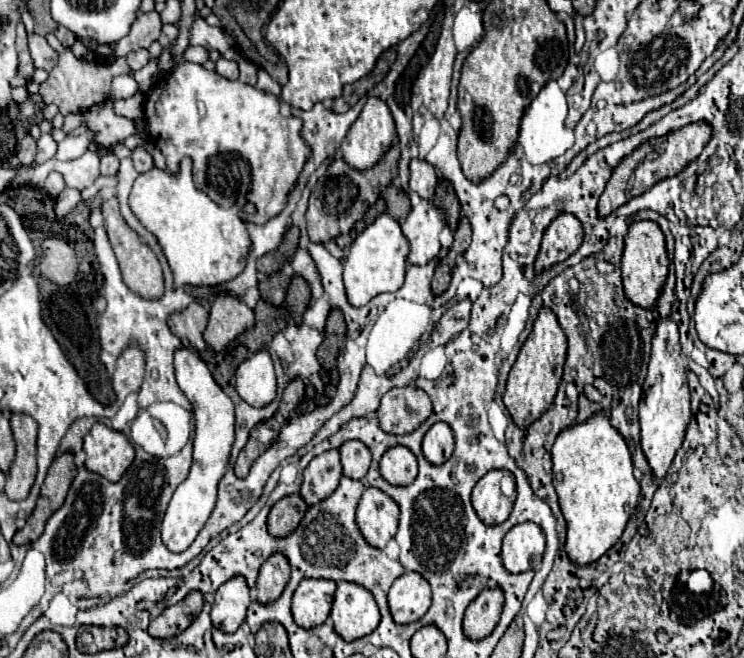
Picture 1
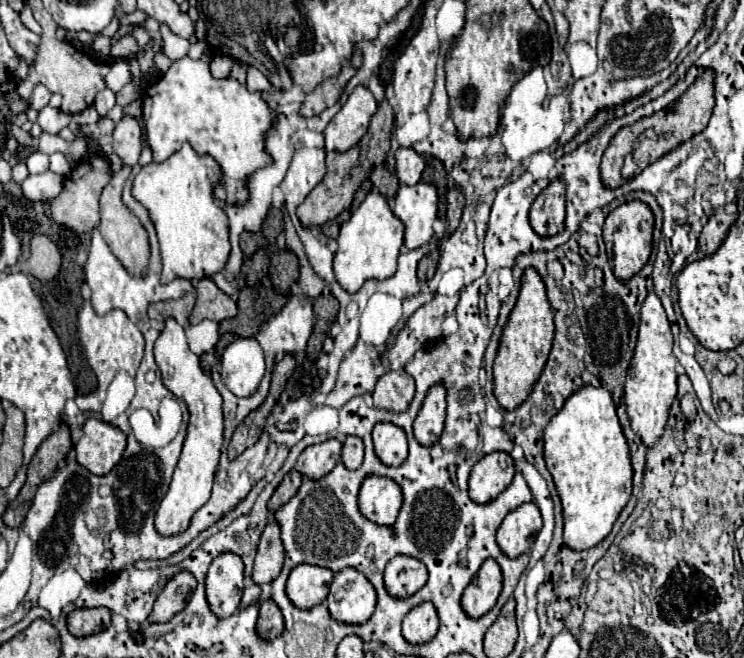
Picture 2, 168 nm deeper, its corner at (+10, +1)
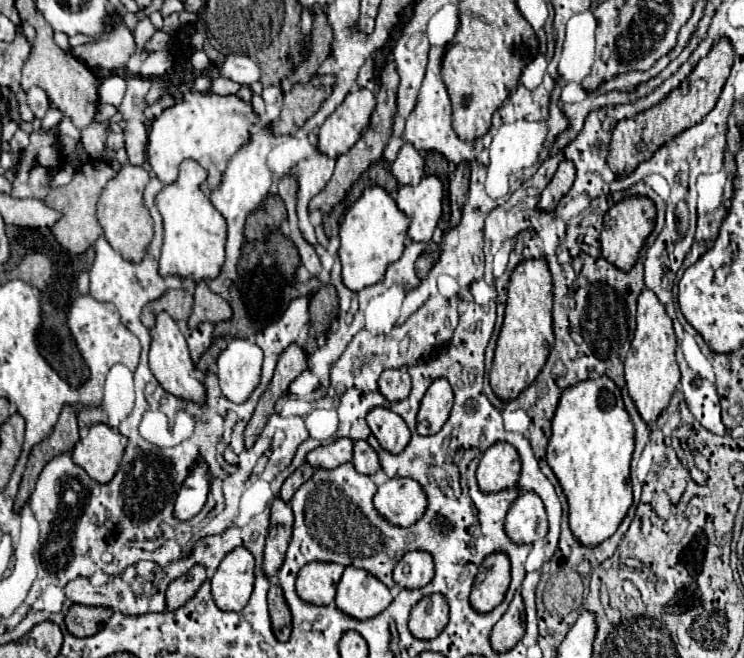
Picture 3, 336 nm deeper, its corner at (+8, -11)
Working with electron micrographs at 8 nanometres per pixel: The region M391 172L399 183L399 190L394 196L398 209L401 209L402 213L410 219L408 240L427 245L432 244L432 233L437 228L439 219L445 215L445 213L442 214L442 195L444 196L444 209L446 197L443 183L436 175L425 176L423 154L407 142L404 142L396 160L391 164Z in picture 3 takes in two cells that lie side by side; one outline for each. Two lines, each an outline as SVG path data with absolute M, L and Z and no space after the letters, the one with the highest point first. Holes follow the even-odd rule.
M404 142L402 149L391 164L392 175L398 180L399 186L418 185L425 177L423 154L412 144Z
M436 175L422 177L418 185L399 186L394 198L398 209L410 219L408 240L432 244L432 233L445 215L442 214L442 195L445 209L446 189Z

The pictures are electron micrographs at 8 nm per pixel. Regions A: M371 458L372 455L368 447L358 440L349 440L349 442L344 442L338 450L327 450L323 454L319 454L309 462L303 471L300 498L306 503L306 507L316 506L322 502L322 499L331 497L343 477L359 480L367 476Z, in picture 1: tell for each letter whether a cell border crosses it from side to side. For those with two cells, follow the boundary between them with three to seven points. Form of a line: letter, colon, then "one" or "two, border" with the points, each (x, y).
A: two, border (339, 449), (339, 461), (343, 476)

